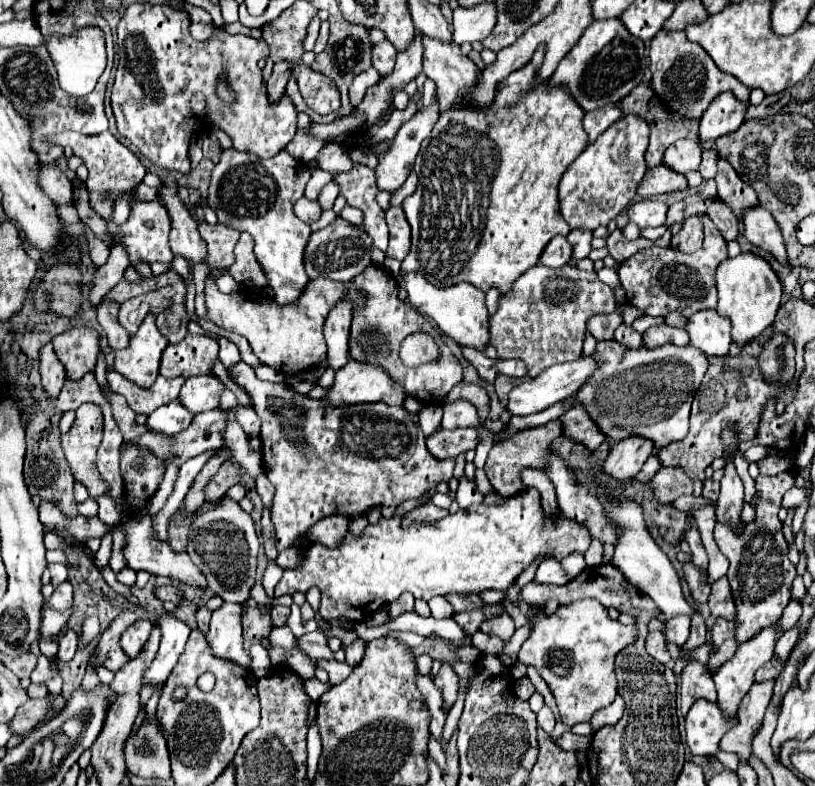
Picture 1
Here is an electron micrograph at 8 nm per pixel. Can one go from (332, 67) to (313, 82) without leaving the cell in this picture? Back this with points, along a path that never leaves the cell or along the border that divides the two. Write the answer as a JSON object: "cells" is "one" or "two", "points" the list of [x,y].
{"cells":"two","points":[[310,66],[312,70],[332,79],[340,93],[341,106],[339,110],[331,113],[331,115],[318,114]]}

